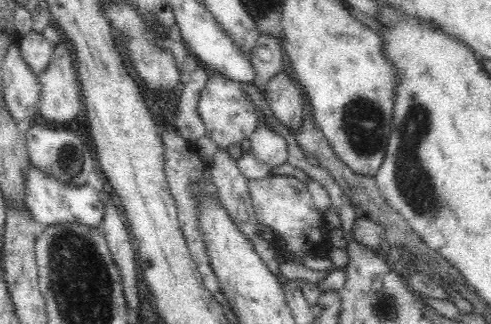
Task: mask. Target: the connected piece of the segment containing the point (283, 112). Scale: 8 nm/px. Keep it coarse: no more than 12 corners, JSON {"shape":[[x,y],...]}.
{"shape":[[289,75],[272,77],[263,94],[288,130],[303,127],[302,95]]}

